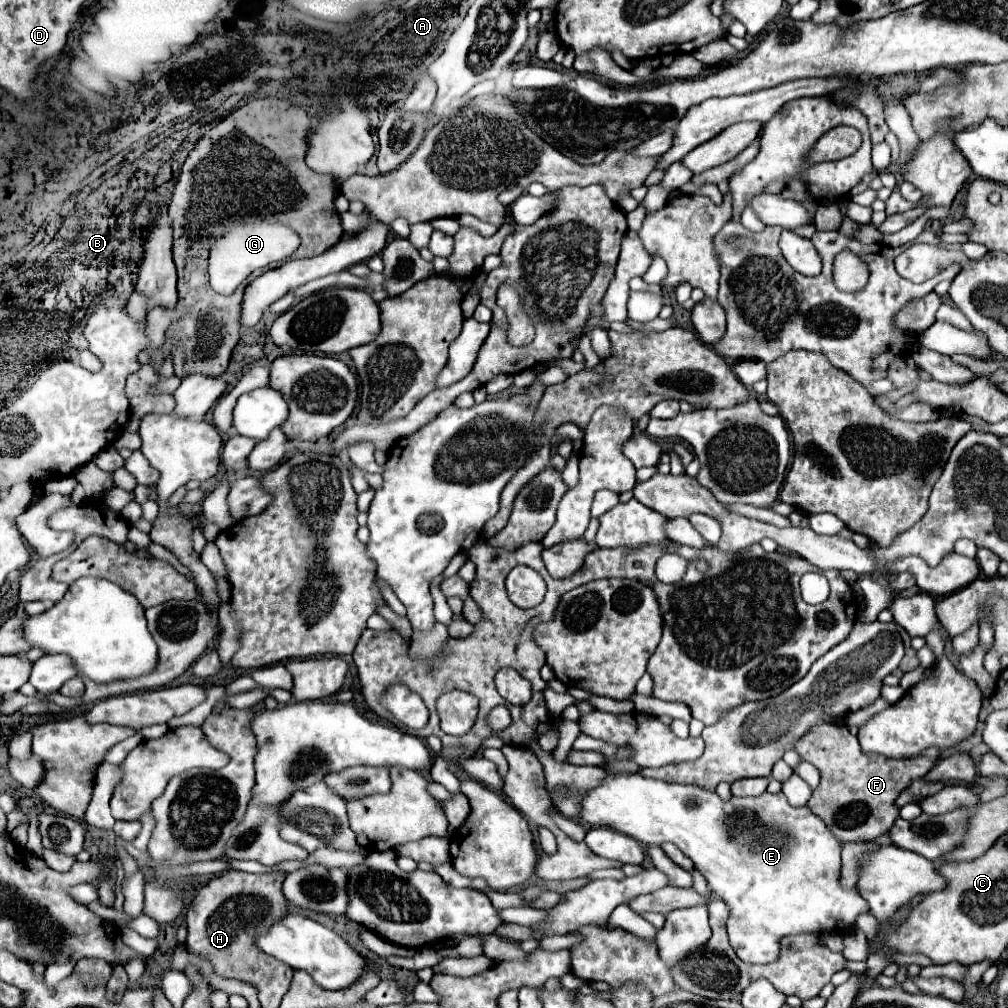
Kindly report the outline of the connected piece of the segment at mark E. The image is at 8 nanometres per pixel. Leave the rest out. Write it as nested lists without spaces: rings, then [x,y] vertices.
[[[607,772],[603,784],[583,798],[581,820],[593,826],[609,826],[647,846],[673,842],[693,860],[695,868],[705,876],[709,890],[729,906],[729,944],[735,954],[749,964],[769,964],[777,960],[779,940],[783,936],[795,932],[819,932],[821,928],[849,930],[855,924],[855,918],[869,910],[857,890],[843,890],[839,884],[841,842],[807,806],[791,806],[783,792],[763,792],[761,796],[731,796],[731,800],[719,800],[717,792],[699,786],[667,784],[625,772]]]

